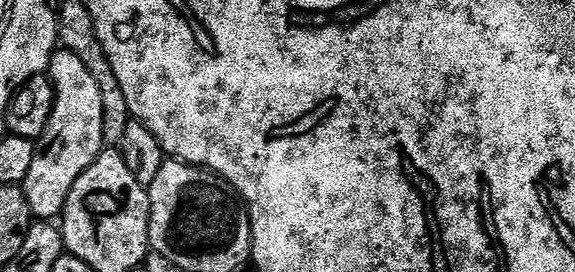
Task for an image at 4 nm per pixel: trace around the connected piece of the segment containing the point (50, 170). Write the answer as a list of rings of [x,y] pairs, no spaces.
[[[65,47],[55,49],[50,56],[48,76],[54,85],[52,115],[48,119],[48,127],[37,138],[28,179],[21,184],[26,192],[28,207],[42,223],[61,218],[62,208],[68,203],[68,195],[72,191],[72,183],[76,183],[76,179],[80,179],[88,167],[92,167],[104,148],[104,103],[100,99],[100,87],[96,87],[96,79],[92,79],[92,71],[84,67],[80,55]]]

